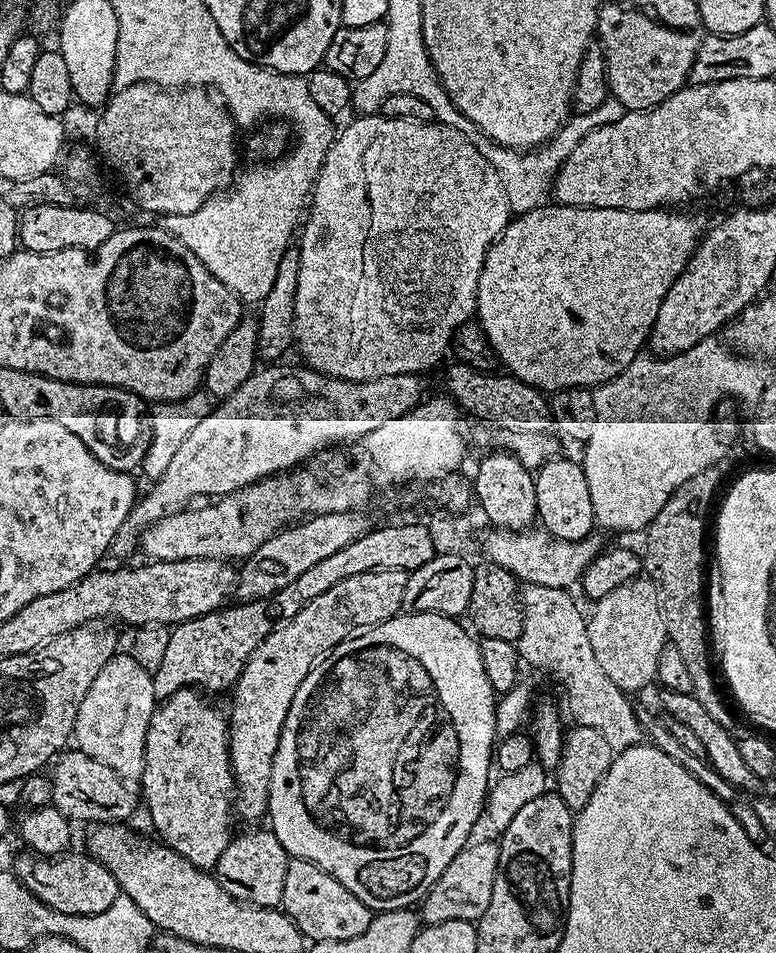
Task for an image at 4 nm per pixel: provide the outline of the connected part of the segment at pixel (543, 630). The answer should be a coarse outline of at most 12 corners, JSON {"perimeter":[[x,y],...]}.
{"perimeter":[[527,585],[519,659],[564,683],[613,753],[645,739],[571,591]]}

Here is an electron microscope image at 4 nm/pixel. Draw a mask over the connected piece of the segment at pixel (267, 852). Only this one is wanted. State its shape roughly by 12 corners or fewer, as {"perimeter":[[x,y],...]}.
{"perimeter":[[271,830],[237,835],[214,875],[241,904],[274,908],[288,851]]}

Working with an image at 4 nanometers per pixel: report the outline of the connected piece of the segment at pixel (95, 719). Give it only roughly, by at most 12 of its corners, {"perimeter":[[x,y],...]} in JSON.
{"perimeter":[[130,654],[102,666],[74,744],[126,782],[144,775],[158,701]]}

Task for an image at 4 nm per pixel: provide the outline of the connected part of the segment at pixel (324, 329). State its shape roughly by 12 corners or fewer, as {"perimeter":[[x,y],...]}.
{"perimeter":[[357,115],[312,189],[303,363],[420,374],[510,219],[475,143]]}

